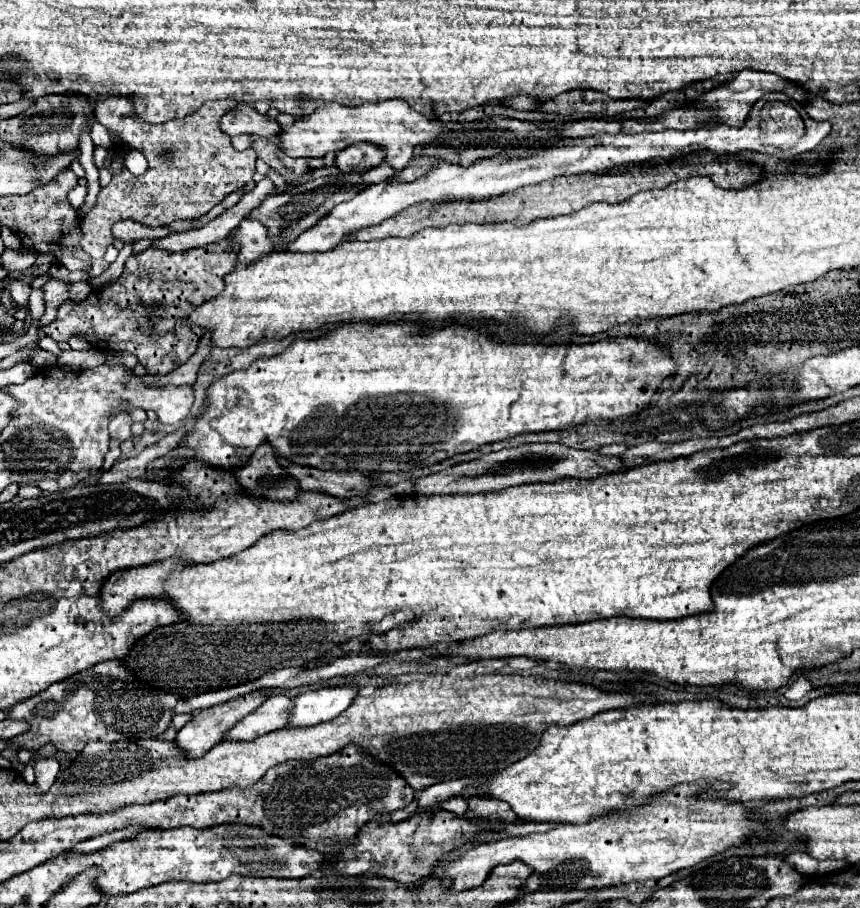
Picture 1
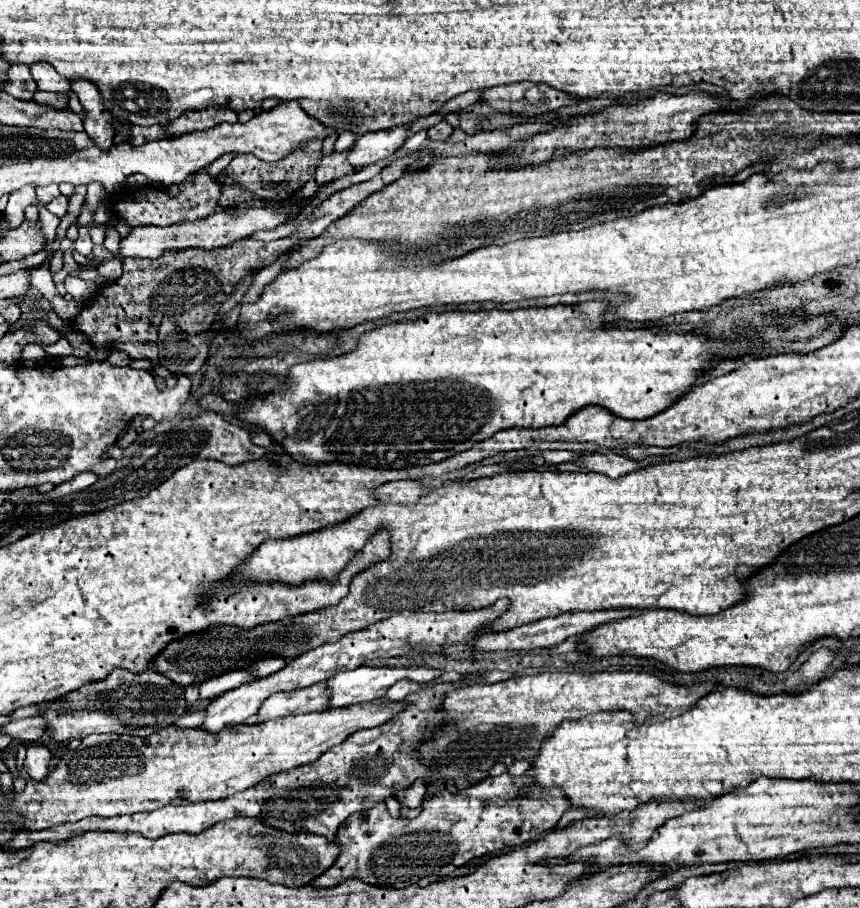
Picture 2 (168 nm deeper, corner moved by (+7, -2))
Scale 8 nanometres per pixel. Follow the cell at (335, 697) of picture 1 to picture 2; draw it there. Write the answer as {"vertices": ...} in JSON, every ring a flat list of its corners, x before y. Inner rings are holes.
{"vertices":[[357,667,353,671,341,671,327,681,329,707,345,707,351,703,373,701,383,697,387,689,399,679,411,679,417,683,427,683,439,677,441,671,429,667,415,669,387,669,387,667]]}

